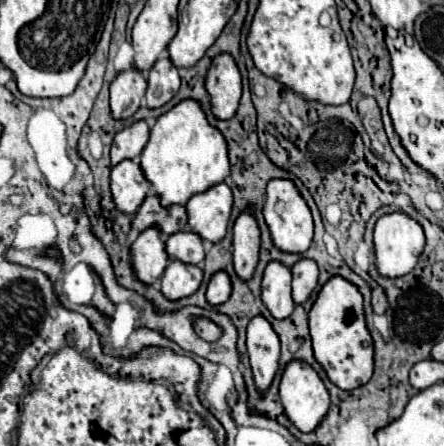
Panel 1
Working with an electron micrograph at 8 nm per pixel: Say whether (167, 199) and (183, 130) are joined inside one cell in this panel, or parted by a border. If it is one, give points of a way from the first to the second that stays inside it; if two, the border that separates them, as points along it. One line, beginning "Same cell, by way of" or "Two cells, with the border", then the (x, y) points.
Same cell, by way of (175, 165)

